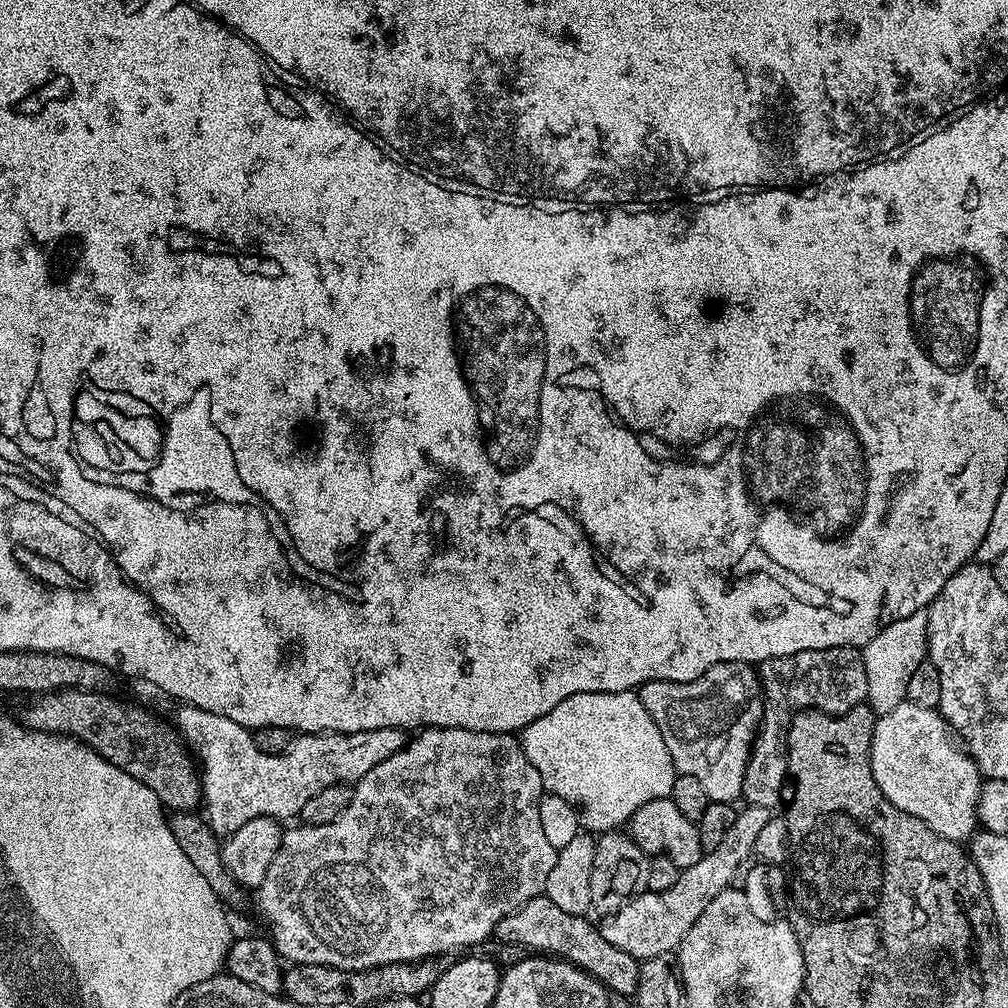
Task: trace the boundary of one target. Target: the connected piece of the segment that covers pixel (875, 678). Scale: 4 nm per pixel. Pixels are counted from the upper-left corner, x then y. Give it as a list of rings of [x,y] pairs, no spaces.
[[[927,611],[910,614],[910,618],[890,622],[877,636],[863,645],[866,682],[868,683],[867,705],[877,716],[890,714],[894,706],[905,703],[906,686],[918,666],[925,663],[928,655],[928,614]]]

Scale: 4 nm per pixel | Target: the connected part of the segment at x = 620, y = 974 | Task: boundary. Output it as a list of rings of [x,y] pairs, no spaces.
[[[541,894],[523,904],[517,912],[506,914],[506,918],[498,922],[494,936],[502,944],[522,946],[536,954],[567,960],[599,980],[609,993],[635,997],[641,961],[626,954],[626,950],[618,950],[618,946],[610,946],[610,942],[602,938],[599,927],[595,923],[587,924],[586,921],[584,916],[566,914],[566,910],[554,906],[548,896]]]

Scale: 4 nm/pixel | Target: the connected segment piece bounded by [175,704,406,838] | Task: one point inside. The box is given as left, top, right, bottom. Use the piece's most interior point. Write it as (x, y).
(238, 782)

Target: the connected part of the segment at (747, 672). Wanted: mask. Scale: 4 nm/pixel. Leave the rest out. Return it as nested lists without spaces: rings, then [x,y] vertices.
[[[718,662],[710,666],[698,678],[690,682],[670,682],[655,680],[640,685],[638,695],[646,714],[654,718],[654,726],[662,733],[662,742],[670,750],[677,773],[690,778],[698,778],[702,790],[706,790],[709,801],[713,804],[732,804],[741,799],[743,776],[746,774],[749,737],[759,715],[759,700],[756,700],[755,680],[752,678],[753,665],[738,662]]]

